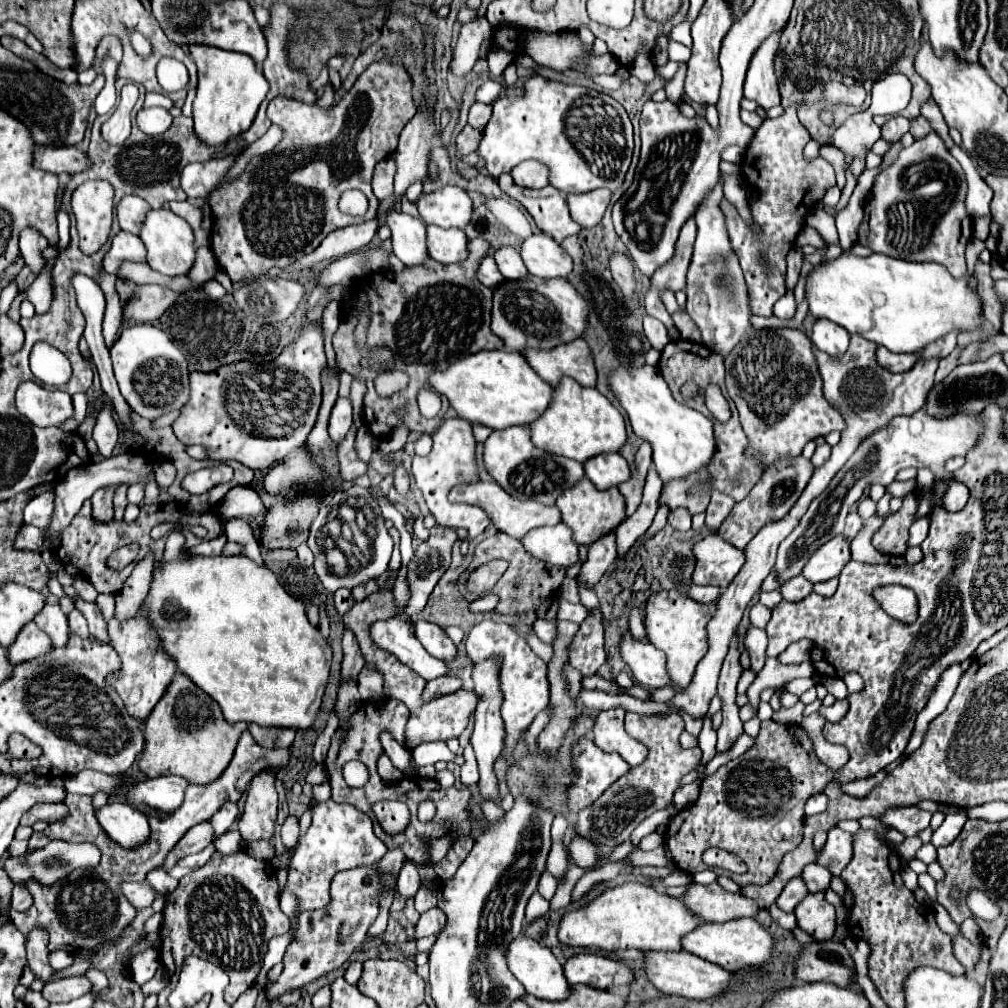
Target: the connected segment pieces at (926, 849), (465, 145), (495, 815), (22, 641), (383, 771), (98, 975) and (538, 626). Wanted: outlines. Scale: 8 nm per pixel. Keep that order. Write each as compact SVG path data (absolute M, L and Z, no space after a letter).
M925 843L917 853L915 853L917 859L921 859L923 863L931 863L937 859L937 849L931 845L931 843Z
M465 125L463 131L457 135L457 153L461 157L465 157L465 155L477 151L479 141L481 141L481 131L473 129L471 125Z
M482 801L478 803L478 805L482 808L484 815L490 823L498 821L505 814L505 811L500 807L500 805L492 801Z
M29 623L9 647L9 659L13 665L19 665L27 663L29 659L43 659L43 655L47 655L47 651L51 649L51 639L35 623Z
M379 755L379 759L377 759L377 771L379 771L381 779L387 781L387 783L395 783L395 781L401 781L403 779L401 771L395 771L395 767L387 759L387 755Z
M89 969L87 973L85 973L89 979L91 979L91 983L93 983L93 989L91 989L91 993L99 993L101 989L105 989L107 987L107 977L105 977L105 973L103 971L99 971L99 969Z
M543 619L535 621L533 629L535 629L537 637L539 637L541 641L545 641L545 643L553 643L553 639L555 639L555 635L557 635L555 623L549 623L549 621L543 621Z

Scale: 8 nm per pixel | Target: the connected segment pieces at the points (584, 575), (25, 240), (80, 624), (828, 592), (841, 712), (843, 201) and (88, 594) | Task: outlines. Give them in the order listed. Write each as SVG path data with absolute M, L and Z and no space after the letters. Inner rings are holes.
M609 533L589 547L589 557L581 565L577 581L583 583L587 589L593 589L597 581L603 577L603 573L615 563L615 559L617 559L615 533Z
M25 229L21 233L19 247L21 247L21 255L25 259L25 265L31 269L31 273L35 277L39 277L47 269L47 261L41 255L43 249L49 247L47 239L43 235L39 235L37 231L33 231L33 229Z
M73 609L69 615L69 627L71 627L71 633L79 635L79 637L89 637L89 631L87 631L87 621L85 617L81 615L79 609Z
M837 579L823 581L823 583L817 583L815 585L815 593L817 595L823 595L823 597L831 597L835 591L837 591Z
M843 699L843 701L835 701L835 705L831 705L831 707L821 707L819 713L821 713L827 721L837 723L837 721L841 721L841 719L845 717L847 709L849 709L849 703L847 703L847 699Z
M847 169L847 185L843 187L843 191L841 191L841 199L839 199L839 203L835 205L835 215L841 211L841 209L845 209L845 205L847 205L847 201L849 201L849 197L851 197L851 193L853 193L853 189L855 189L855 177L851 175L851 171Z
M77 579L77 581L73 583L73 587L75 587L75 591L77 591L77 595L79 595L81 599L97 599L97 591L93 589L91 583L87 583L87 581L83 581L83 579Z

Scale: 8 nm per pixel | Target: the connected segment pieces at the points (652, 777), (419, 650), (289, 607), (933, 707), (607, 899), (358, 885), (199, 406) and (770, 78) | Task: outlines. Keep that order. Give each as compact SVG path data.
M639 713L625 715L625 731L649 747L647 761L633 767L617 783L613 783L591 807L583 809L577 817L575 831L579 835L603 845L617 847L627 841L633 829L655 811L667 807L679 785L679 779L687 775L701 759L701 749L683 749L679 745L679 735L683 731L683 719L679 715L669 717L647 717Z
M387 619L371 625L371 639L385 651L393 653L401 663L419 673L425 681L447 675L447 663L435 659L417 639L411 621Z
M179 529L167 537L163 567L153 571L145 605L157 627L163 649L175 659L177 669L211 695L229 723L245 721L261 727L309 729L315 723L329 681L333 651L305 615L305 605L293 599L269 567L259 567L247 557L191 557L183 551L185 537Z
M951 665L951 667L941 675L941 681L939 681L939 685L935 687L929 703L927 703L925 709L917 715L913 735L911 735L909 745L907 745L907 749L905 749L907 755L911 755L911 753L923 743L923 737L925 737L925 731L929 729L929 723L947 707L947 703L951 701L955 689L957 689L957 685L959 685L961 675L963 675L961 665Z
M625 883L603 891L593 903L571 911L561 919L559 941L565 945L597 947L601 951L639 949L639 951L681 951L681 939L699 927L699 919L681 899L655 891L647 883Z
M373 865L337 873L331 883L333 901L323 909L301 913L297 937L291 941L283 957L285 969L277 981L265 987L265 999L271 1003L279 999L283 993L295 987L303 987L305 983L315 981L321 975L333 969L339 969L345 961L349 961L351 953L361 947L361 943L365 941L367 929L373 925L375 917L379 915L379 905L377 905L379 891L381 891L381 879Z
M345 285L329 287L325 301L307 313L305 325L301 327L295 341L289 343L271 363L259 365L255 361L239 361L239 363L223 365L211 373L193 371L191 373L191 399L181 409L179 417L171 425L177 439L185 445L189 443L203 445L209 459L215 459L215 461L235 459L251 469L269 469L271 465L283 461L289 453L299 449L305 443L309 431L313 429L317 411L321 405L321 371L325 363L321 313L329 301L347 299L347 291L351 291L351 287L345 287Z
M779 31L773 33L753 55L745 79L745 99L755 101L761 109L769 111L771 107L779 105L779 89L777 89L777 77L773 71L773 59L775 51L779 47Z

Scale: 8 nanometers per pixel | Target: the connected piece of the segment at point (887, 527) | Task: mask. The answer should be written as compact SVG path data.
M911 491L903 499L903 507L889 515L885 523L879 527L879 531L873 535L873 547L883 553L883 555L903 555L907 551L907 541L909 541L909 527L915 521L919 507L919 495Z

